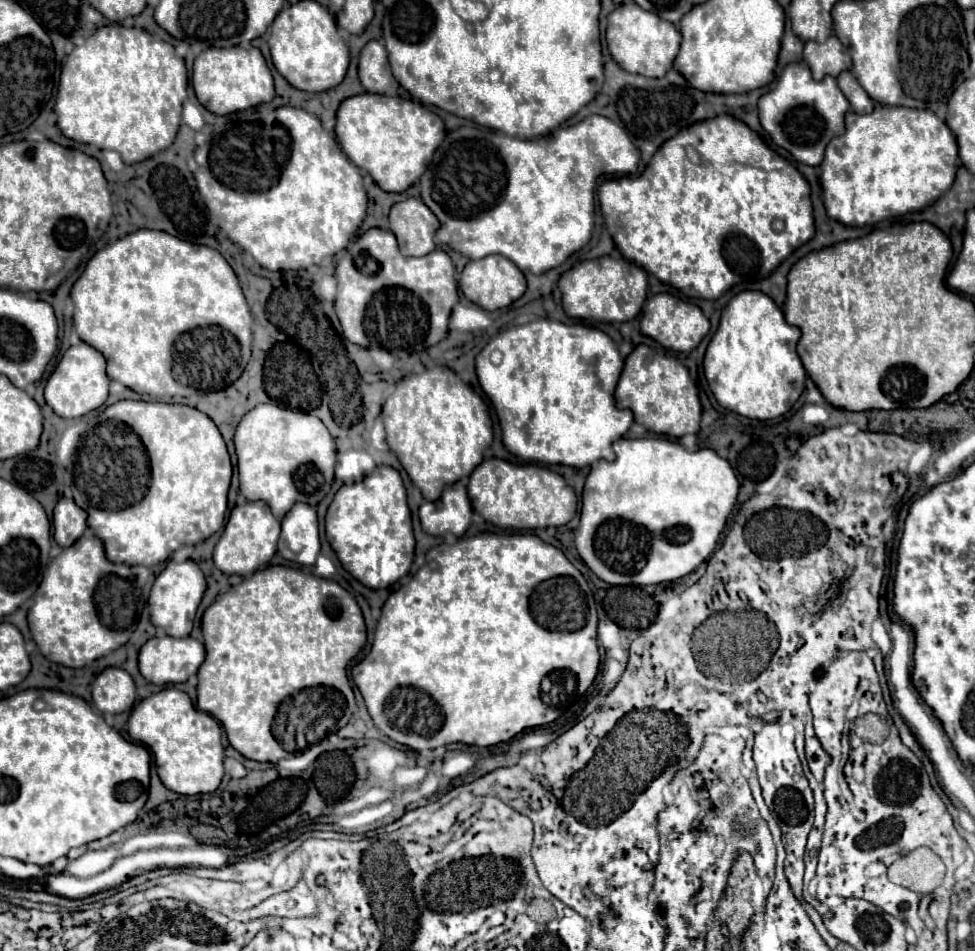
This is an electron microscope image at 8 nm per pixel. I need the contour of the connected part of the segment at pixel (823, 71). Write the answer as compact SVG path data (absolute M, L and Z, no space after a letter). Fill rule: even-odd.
M831 35L825 43L807 41L803 51L803 61L809 65L815 79L823 79L825 75L837 77L841 71L847 69L847 61L851 69L851 59L847 57L845 47L835 35Z

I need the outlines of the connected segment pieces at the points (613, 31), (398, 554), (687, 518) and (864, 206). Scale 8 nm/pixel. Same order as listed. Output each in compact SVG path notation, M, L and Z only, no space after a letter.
M621 3L607 17L607 47L613 59L629 73L639 73L645 77L665 77L667 69L673 65L673 59L679 51L681 33L673 23L655 17L655 13L647 13L639 9L635 3Z
M381 465L363 481L343 485L327 509L325 533L345 571L365 587L387 589L405 577L413 563L416 542L399 471Z
M619 439L613 451L617 453L615 461L593 463L585 481L581 523L575 537L581 559L609 585L657 585L685 577L715 551L735 505L739 481L731 465L713 449L691 453L669 439Z
M877 104L873 113L857 115L849 111L845 115L845 133L835 137L821 163L821 185L827 215L851 225L865 227L879 221L903 216L933 205L955 181L957 170L957 141L945 121L927 109L907 109Z

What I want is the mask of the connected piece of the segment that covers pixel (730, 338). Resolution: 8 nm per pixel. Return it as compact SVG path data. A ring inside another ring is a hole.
M741 291L735 295L721 313L719 327L705 353L705 377L709 389L721 407L735 411L749 419L773 419L783 415L803 393L805 389L805 369L795 351L801 333L797 327L787 325L783 311L761 291Z

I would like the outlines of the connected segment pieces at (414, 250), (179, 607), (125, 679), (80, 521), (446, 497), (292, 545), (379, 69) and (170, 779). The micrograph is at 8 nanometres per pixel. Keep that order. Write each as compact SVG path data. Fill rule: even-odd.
M409 197L395 203L389 213L389 223L403 255L423 257L435 249L433 235L439 229L439 221L423 201Z
M169 559L167 567L159 573L159 577L151 587L151 595L149 595L151 623L155 627L159 625L161 629L165 629L165 633L171 637L187 637L193 629L195 611L203 599L205 589L207 589L205 575L193 559L187 559L187 561Z
M107 667L93 681L93 703L103 713L123 713L135 703L135 683L131 675L117 667Z
M59 499L53 511L53 537L61 547L71 547L87 529L87 513L73 499Z
M463 481L447 485L439 501L425 501L419 507L421 527L425 533L431 533L431 535L453 533L461 537L471 523L471 515L473 515L473 509Z
M295 503L281 519L279 555L287 561L311 567L321 551L317 511L311 505Z
M369 41L359 55L359 81L369 93L397 95L399 83L391 75L387 51L379 41ZM397 87L397 89L393 89Z
M167 687L139 701L127 721L131 739L147 745L157 763L163 785L181 795L213 793L224 776L223 745L219 723L207 713L195 709L185 691Z

